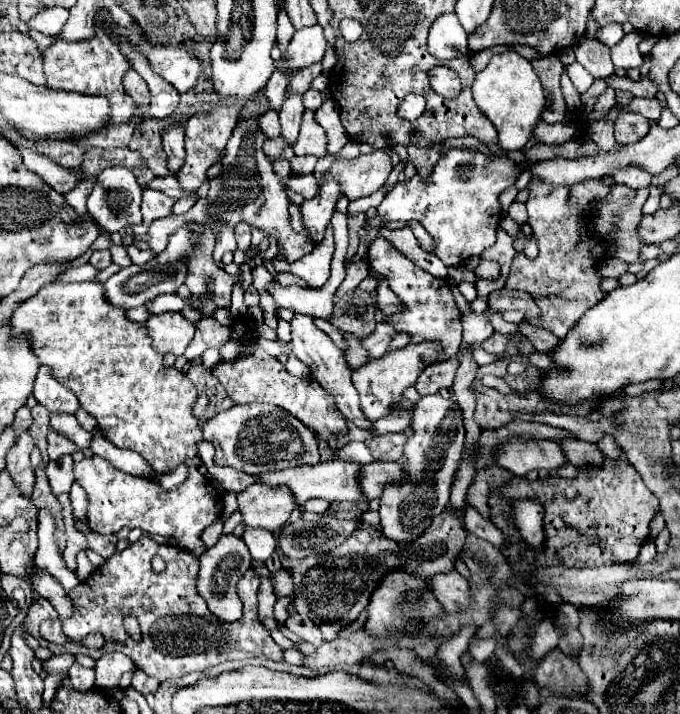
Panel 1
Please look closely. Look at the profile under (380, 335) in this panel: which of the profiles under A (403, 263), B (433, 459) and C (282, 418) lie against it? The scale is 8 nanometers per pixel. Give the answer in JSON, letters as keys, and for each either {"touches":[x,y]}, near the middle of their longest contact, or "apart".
{"A":{"touches":[392,324]},"B":"apart","C":"apart"}

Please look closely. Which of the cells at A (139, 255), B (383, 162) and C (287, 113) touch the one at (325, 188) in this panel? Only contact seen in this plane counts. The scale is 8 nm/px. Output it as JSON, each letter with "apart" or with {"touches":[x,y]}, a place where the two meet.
{"A":"apart","B":{"touches":[338,182]},"C":"apart"}

